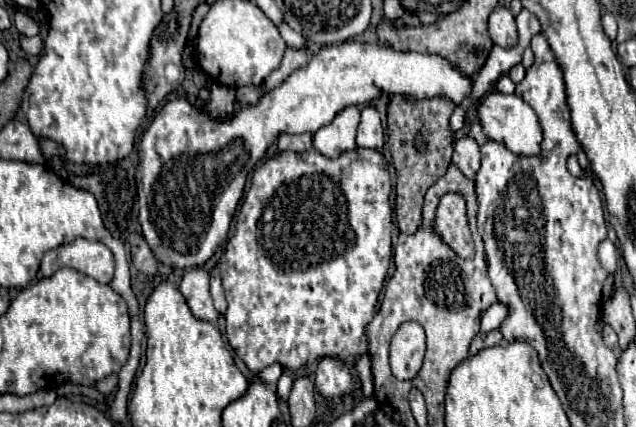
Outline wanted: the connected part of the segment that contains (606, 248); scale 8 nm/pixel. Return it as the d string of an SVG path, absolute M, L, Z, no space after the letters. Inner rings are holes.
M603 239L599 243L599 261L607 273L613 273L617 269L617 259L619 259L619 251L615 243L611 239Z

